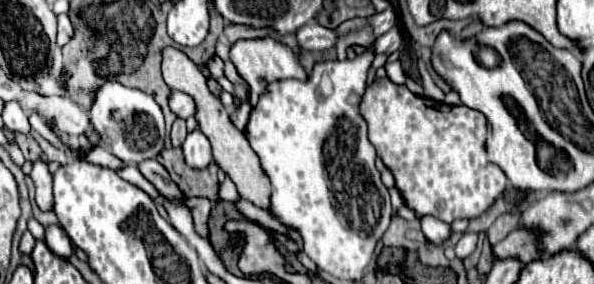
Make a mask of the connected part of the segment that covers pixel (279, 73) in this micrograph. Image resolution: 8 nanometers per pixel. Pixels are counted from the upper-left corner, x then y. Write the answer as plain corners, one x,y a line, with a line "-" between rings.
265,39
265,41
237,41
237,45
231,47
231,61
235,63
239,75
247,81
253,99
259,99
265,93
267,85
273,83
273,81
283,81
283,79
305,81
307,79
307,73
299,65
299,61
293,55
293,51
289,47
285,47
285,45
281,45
279,41
273,41
273,39

